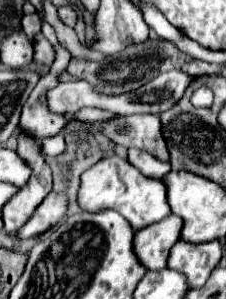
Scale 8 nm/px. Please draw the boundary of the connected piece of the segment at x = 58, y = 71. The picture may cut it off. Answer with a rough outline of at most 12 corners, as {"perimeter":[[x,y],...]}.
{"perimeter":[[63,48],[27,98],[19,130],[55,136],[67,116],[53,114],[47,90],[59,84],[71,54]]}

